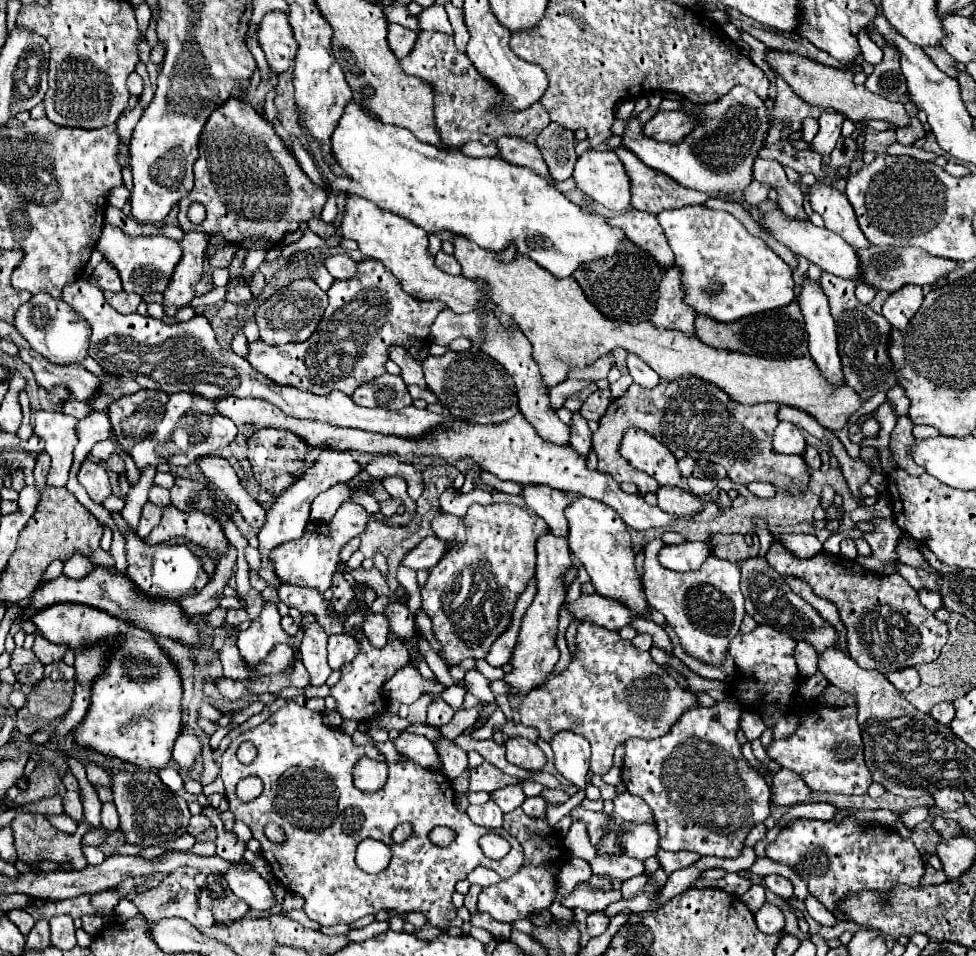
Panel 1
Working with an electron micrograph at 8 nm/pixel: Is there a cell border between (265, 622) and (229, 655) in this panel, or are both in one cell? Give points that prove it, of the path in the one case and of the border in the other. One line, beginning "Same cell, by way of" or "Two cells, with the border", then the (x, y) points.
Two cells, with the border (238, 636), (237, 648), (239, 648), (239, 654), (241, 654), (241, 659), (243, 660), (243, 663), (245, 663), (245, 665), (248, 668), (250, 668)

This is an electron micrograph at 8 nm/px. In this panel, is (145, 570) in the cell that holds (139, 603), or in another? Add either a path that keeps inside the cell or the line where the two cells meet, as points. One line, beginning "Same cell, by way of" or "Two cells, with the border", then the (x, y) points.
Two cells, with the border (126, 573), (135, 582), (136, 587), (142, 593), (148, 594), (148, 597), (160, 598), (161, 600), (180, 599)

